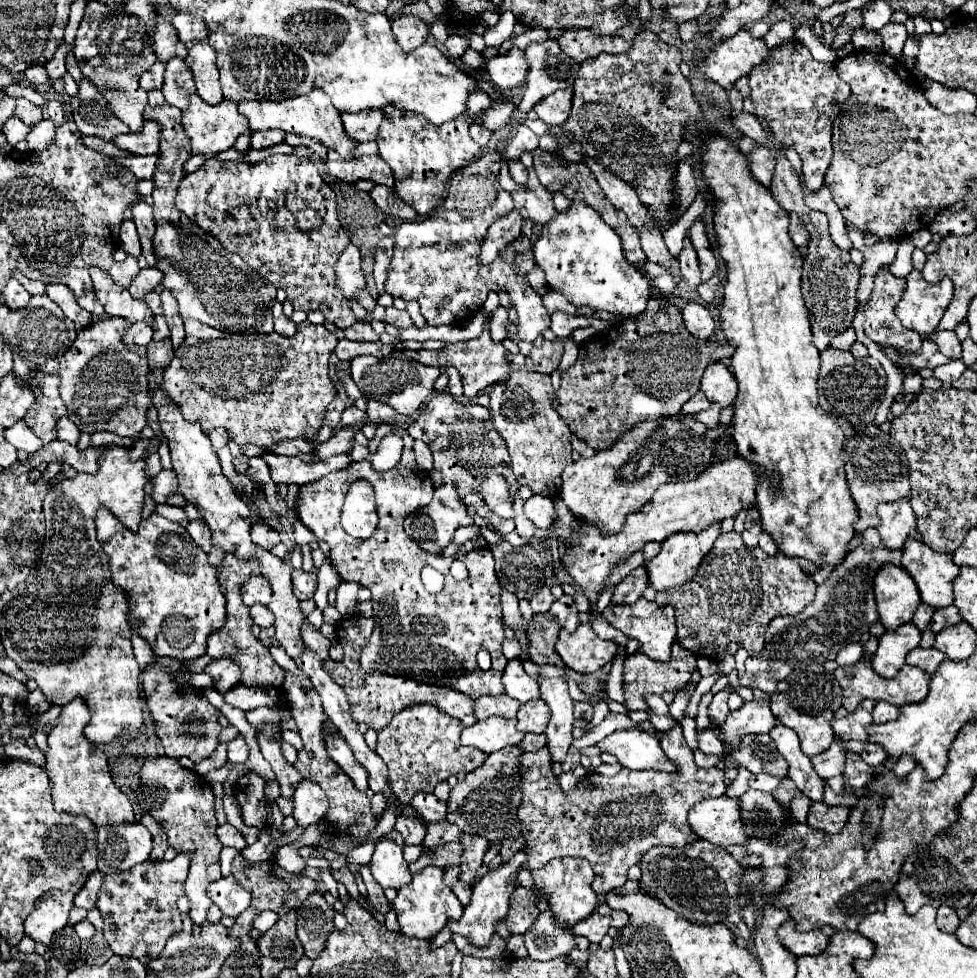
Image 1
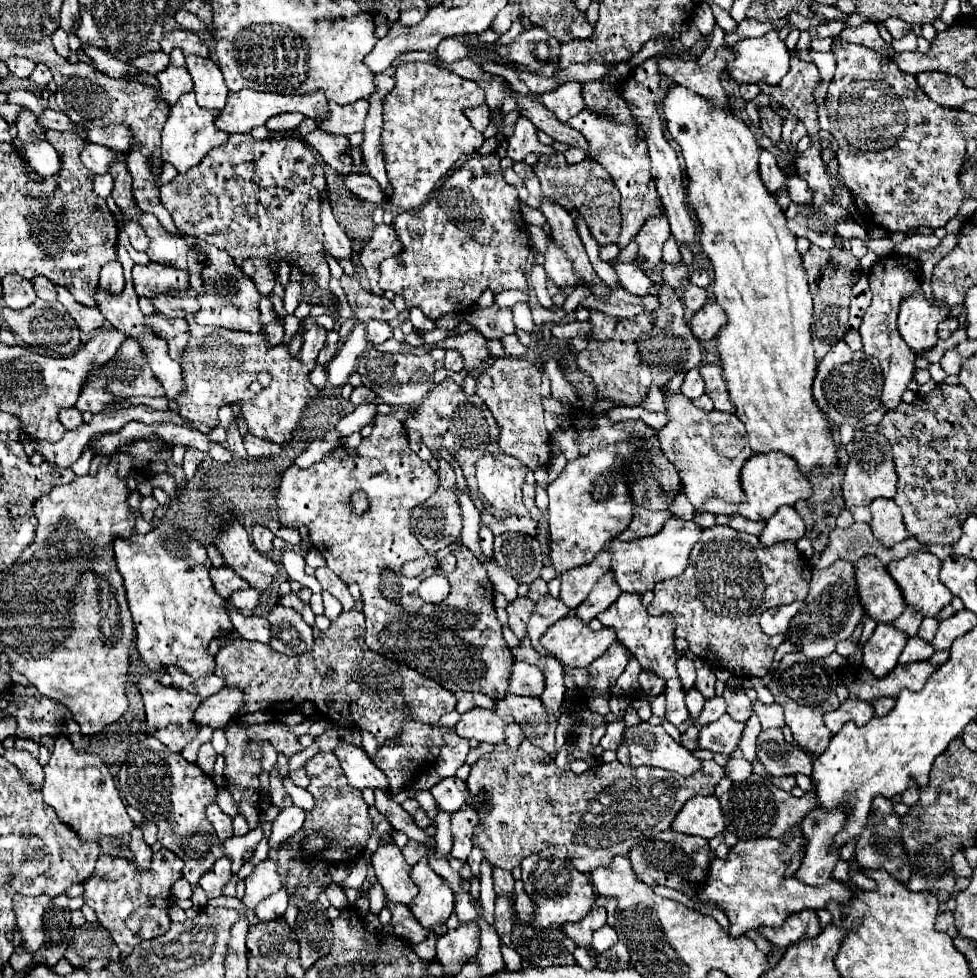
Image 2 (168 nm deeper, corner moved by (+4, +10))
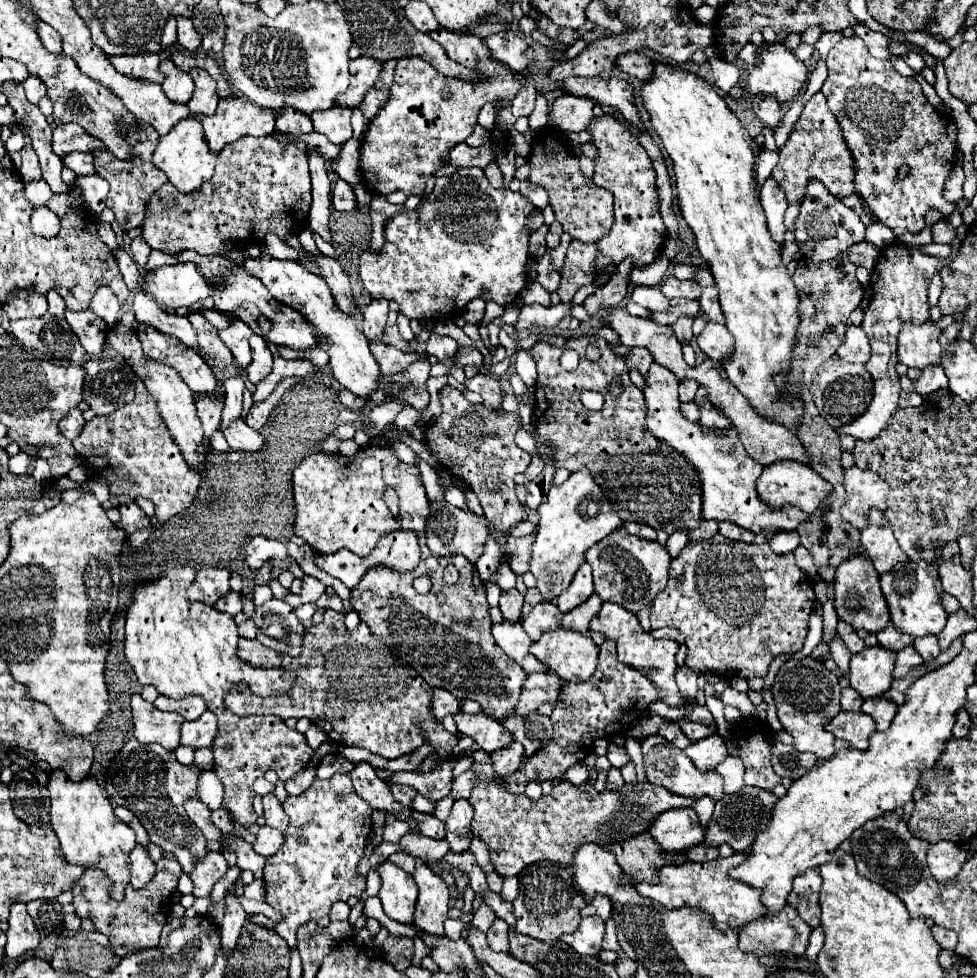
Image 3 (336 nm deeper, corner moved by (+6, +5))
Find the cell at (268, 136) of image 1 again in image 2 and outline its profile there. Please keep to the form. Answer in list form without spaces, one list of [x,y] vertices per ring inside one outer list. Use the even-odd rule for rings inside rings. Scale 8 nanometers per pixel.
[[[279,114],[279,116],[273,116],[269,122],[267,122],[267,128],[269,130],[275,130],[275,132],[281,132],[281,130],[295,130],[301,122],[305,120],[303,114]]]

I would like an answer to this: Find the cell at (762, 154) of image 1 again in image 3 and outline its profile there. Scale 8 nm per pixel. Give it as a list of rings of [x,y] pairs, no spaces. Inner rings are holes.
[[[773,177],[765,179],[765,183],[761,187],[761,205],[763,205],[765,215],[767,215],[767,225],[769,225],[771,237],[777,243],[783,243],[783,239],[785,239],[783,215],[787,209],[787,199],[781,193],[781,187],[777,185],[777,181]]]

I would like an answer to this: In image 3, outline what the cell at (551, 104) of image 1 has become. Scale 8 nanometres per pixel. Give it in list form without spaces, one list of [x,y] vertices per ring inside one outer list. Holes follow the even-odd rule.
[[[561,95],[551,105],[549,113],[549,127],[559,131],[585,131],[591,117],[603,115],[603,107],[587,97],[575,97],[575,95]]]

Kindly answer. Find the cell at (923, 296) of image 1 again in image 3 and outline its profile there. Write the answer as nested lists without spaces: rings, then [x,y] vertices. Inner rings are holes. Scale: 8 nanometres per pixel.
[[[905,321],[899,333],[899,349],[897,357],[907,367],[927,367],[937,363],[941,357],[941,345],[937,341],[941,329],[935,327],[931,321],[915,325]]]

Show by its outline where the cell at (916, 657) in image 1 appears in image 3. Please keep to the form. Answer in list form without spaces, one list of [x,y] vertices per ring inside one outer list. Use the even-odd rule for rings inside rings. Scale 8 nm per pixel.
[[[911,645],[911,647],[903,647],[901,651],[897,651],[897,663],[895,663],[895,671],[893,671],[893,677],[903,677],[907,675],[913,667],[921,665],[923,663],[923,657],[917,653],[917,649]]]

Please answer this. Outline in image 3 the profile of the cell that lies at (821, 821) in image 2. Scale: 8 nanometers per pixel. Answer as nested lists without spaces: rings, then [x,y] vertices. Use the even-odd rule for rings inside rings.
[[[807,871],[807,875],[793,879],[793,889],[787,897],[787,903],[797,909],[797,913],[801,915],[805,923],[809,923],[811,927],[817,927],[821,919],[819,889],[821,889],[823,879],[819,877],[819,871],[813,871],[813,873],[815,875]]]

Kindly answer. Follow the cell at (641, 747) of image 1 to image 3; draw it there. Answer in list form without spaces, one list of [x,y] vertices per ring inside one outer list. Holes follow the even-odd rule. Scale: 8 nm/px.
[[[649,735],[643,743],[643,767],[645,767],[645,775],[649,783],[655,785],[663,785],[665,789],[677,793],[677,795],[685,795],[685,797],[703,797],[709,795],[715,801],[723,797],[723,777],[717,771],[701,771],[693,765],[693,761],[681,751],[675,749],[673,745],[669,745],[669,741],[665,741],[665,737],[661,735]]]

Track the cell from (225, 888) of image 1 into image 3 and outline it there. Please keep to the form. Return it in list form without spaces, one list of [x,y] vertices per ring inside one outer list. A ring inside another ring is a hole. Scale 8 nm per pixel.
[[[209,851],[207,857],[197,861],[197,869],[193,871],[193,875],[189,875],[195,885],[193,895],[195,897],[209,897],[213,891],[213,885],[225,877],[227,869],[229,869],[229,865],[227,865],[225,857],[221,853]]]

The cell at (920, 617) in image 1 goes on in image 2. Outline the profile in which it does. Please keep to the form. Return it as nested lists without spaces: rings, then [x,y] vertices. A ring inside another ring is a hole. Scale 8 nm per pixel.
[[[905,608],[903,614],[897,620],[893,620],[893,626],[897,630],[905,632],[909,638],[913,638],[913,636],[917,636],[917,630],[921,626],[921,620],[923,620],[923,616],[919,612],[915,612],[913,608]]]

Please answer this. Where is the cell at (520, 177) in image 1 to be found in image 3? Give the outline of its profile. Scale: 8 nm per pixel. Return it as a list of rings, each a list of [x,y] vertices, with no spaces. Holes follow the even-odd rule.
[[[528,180],[520,181],[519,193],[525,195],[537,209],[545,209],[549,205],[549,199],[547,199],[547,191],[541,187],[541,185],[535,185]]]

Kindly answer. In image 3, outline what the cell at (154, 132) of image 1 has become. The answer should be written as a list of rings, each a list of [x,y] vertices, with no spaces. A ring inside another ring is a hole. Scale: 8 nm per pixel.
[[[65,123],[65,125],[57,125],[53,129],[53,151],[59,157],[69,155],[71,151],[103,151],[107,149],[105,143],[93,135],[89,135],[87,131],[83,131],[77,123]]]

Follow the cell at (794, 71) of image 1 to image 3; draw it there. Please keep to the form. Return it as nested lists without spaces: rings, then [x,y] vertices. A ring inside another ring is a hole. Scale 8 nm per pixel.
[[[811,179],[807,185],[805,199],[801,203],[799,217],[795,219],[793,233],[795,233],[799,251],[805,257],[813,261],[831,261],[839,253],[847,251],[851,245],[865,239],[865,225],[859,219],[859,215],[853,209],[845,207],[835,195],[831,195],[829,189],[819,179]]]

